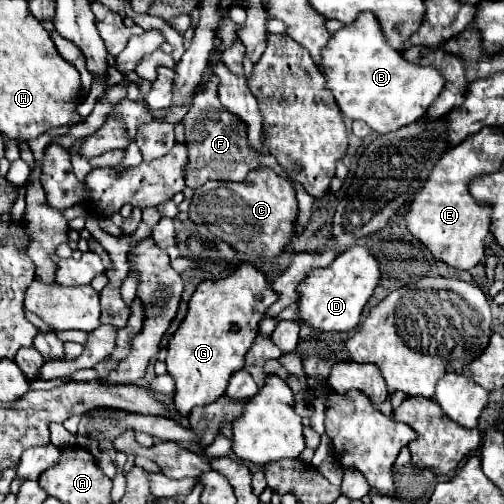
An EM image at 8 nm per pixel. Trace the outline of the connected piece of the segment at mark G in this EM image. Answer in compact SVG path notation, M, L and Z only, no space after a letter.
M241 262L235 270L221 280L203 280L193 292L187 308L187 316L179 324L177 332L171 336L167 346L167 372L175 378L175 408L187 416L193 406L209 404L217 396L221 396L227 388L227 382L235 370L245 364L245 356L259 334L259 322L265 316L267 308L279 298L279 294L271 288L267 276L253 264Z

